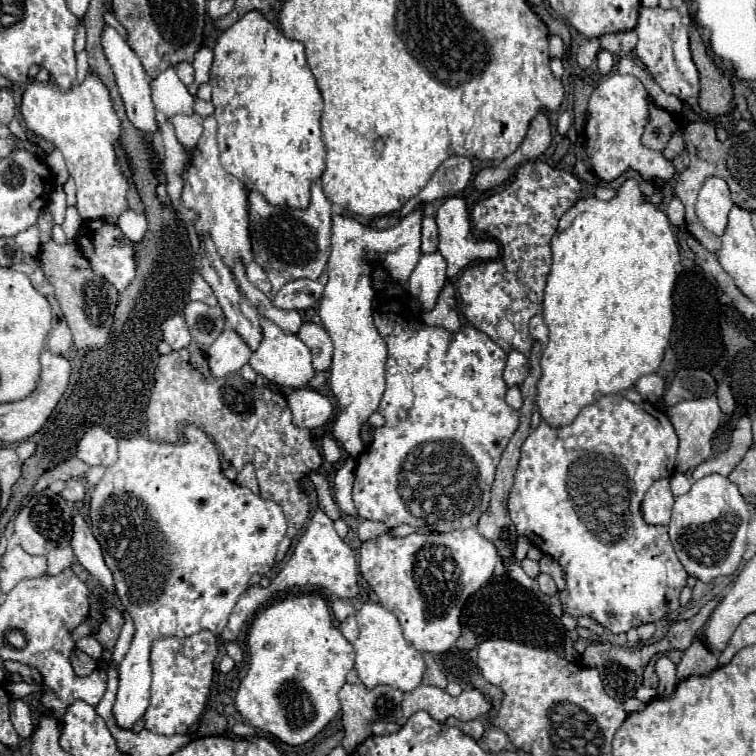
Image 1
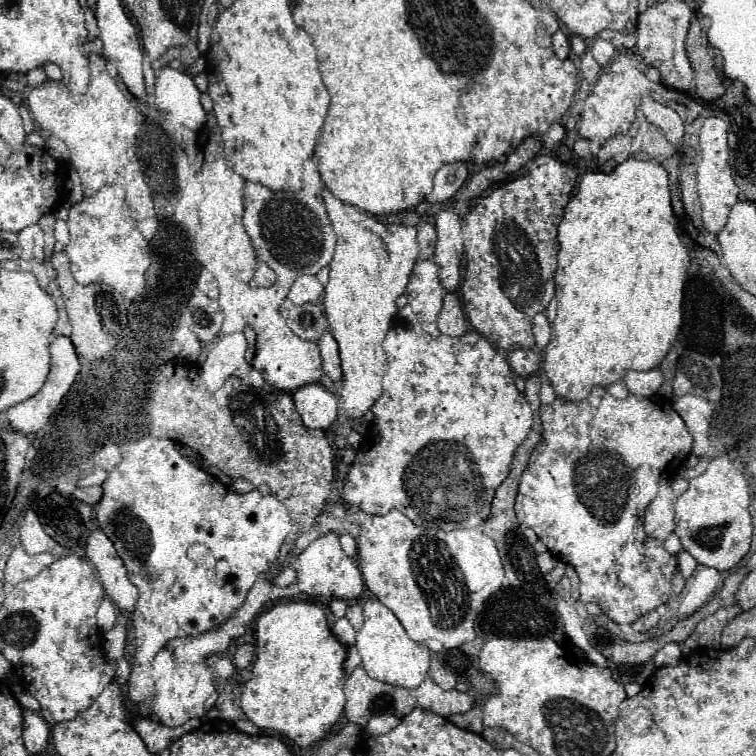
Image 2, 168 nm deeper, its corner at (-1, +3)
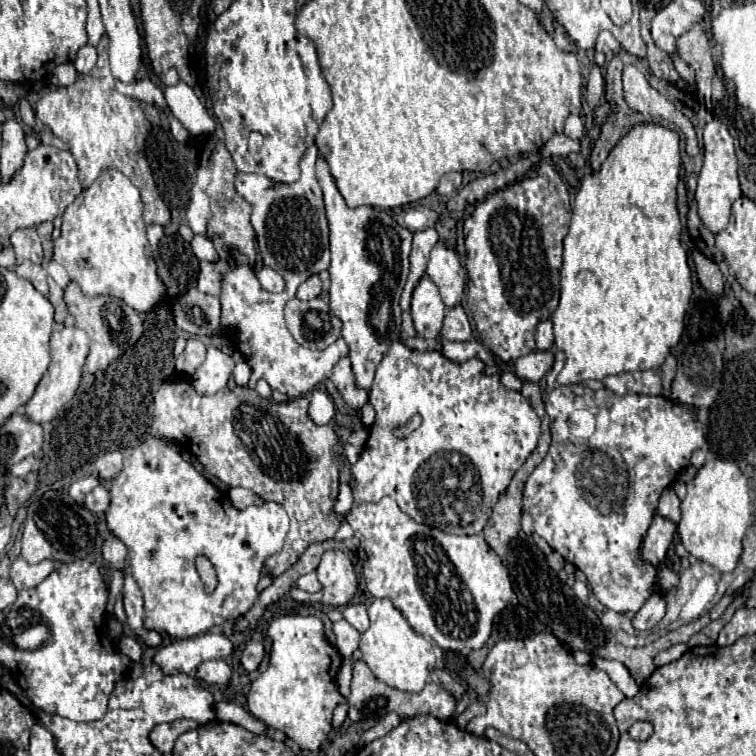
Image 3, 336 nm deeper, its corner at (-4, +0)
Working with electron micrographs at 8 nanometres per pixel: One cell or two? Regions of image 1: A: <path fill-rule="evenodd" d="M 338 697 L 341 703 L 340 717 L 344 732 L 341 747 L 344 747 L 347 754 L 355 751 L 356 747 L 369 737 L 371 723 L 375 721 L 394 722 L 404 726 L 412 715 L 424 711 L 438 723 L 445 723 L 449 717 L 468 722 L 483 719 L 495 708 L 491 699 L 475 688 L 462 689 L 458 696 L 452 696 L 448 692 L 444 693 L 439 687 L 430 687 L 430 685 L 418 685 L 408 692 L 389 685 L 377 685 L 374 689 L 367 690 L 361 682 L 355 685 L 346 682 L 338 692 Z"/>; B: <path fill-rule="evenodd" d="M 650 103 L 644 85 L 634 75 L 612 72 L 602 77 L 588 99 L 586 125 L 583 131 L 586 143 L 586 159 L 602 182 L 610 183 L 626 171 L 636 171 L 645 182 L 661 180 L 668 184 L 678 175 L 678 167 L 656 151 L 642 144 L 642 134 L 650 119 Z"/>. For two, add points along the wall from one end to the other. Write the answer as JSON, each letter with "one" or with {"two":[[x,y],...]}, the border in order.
{"A":"one","B":"one"}

